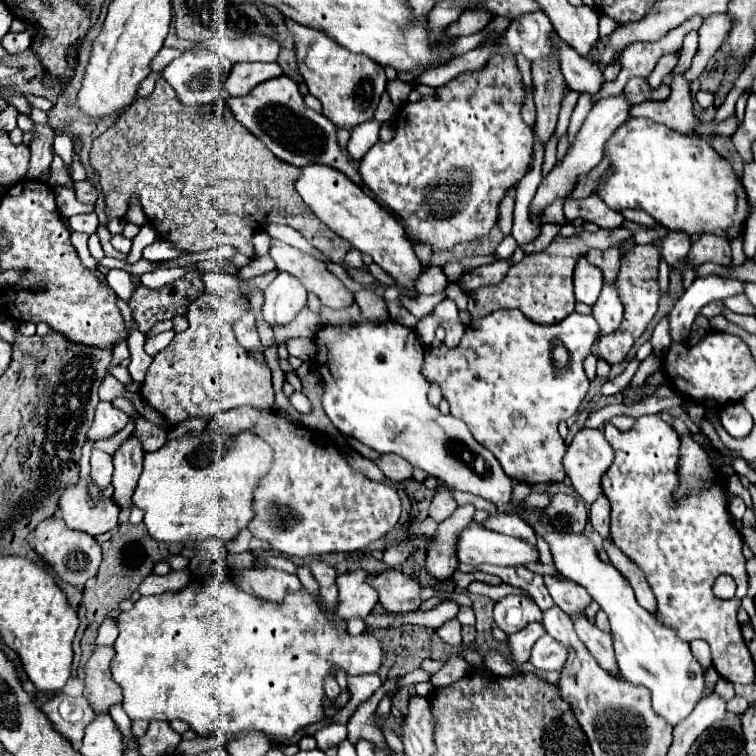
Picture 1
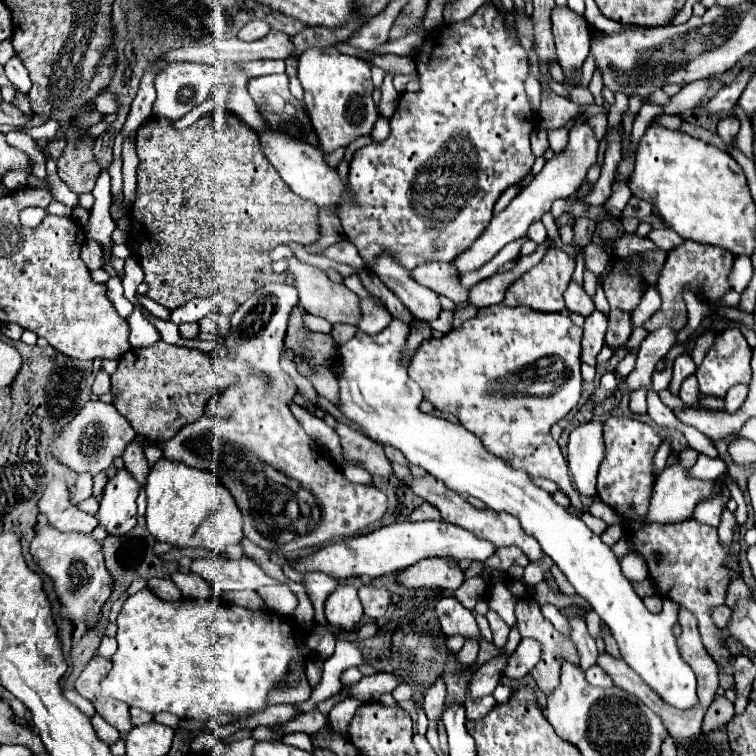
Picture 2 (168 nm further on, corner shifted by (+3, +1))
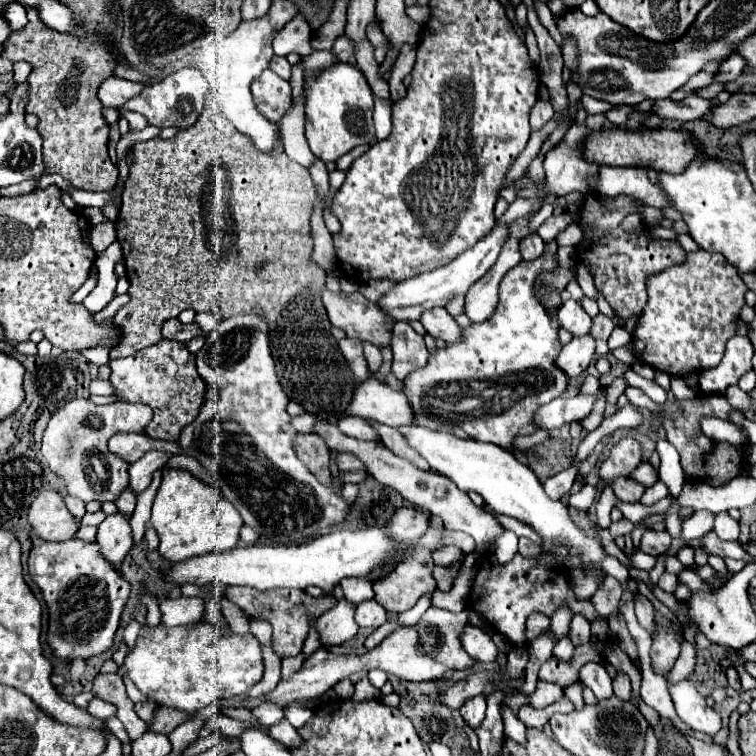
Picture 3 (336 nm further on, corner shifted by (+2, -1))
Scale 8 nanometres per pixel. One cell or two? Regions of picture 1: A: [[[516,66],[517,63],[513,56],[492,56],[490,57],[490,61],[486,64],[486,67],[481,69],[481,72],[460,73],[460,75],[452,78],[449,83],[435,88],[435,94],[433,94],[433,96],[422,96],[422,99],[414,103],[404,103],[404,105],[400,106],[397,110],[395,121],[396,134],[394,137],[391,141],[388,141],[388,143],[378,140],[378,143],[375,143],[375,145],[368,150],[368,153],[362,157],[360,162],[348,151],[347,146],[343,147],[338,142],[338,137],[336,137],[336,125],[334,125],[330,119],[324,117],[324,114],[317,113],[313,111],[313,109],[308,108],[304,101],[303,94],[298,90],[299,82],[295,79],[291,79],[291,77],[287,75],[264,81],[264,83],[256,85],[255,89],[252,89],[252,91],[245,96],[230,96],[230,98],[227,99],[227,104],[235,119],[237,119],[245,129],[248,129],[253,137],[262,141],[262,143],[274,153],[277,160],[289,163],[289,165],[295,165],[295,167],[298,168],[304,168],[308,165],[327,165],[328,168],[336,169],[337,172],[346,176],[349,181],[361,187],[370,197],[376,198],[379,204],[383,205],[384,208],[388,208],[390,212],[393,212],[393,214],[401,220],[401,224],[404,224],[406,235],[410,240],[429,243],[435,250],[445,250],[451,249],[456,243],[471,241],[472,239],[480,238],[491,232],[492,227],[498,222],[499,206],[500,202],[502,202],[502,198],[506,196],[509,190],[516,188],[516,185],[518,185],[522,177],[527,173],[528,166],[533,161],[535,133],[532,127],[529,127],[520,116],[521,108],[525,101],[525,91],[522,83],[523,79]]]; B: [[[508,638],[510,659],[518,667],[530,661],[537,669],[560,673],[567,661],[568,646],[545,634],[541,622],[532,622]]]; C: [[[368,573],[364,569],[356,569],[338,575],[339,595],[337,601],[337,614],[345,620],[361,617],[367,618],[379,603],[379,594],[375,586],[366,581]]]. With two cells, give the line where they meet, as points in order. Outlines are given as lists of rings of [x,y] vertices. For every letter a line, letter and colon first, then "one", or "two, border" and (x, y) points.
A: two, border (359, 162), (358, 171), (363, 184), (375, 197)
B: two, border (545, 634), (531, 647), (529, 660)
C: one

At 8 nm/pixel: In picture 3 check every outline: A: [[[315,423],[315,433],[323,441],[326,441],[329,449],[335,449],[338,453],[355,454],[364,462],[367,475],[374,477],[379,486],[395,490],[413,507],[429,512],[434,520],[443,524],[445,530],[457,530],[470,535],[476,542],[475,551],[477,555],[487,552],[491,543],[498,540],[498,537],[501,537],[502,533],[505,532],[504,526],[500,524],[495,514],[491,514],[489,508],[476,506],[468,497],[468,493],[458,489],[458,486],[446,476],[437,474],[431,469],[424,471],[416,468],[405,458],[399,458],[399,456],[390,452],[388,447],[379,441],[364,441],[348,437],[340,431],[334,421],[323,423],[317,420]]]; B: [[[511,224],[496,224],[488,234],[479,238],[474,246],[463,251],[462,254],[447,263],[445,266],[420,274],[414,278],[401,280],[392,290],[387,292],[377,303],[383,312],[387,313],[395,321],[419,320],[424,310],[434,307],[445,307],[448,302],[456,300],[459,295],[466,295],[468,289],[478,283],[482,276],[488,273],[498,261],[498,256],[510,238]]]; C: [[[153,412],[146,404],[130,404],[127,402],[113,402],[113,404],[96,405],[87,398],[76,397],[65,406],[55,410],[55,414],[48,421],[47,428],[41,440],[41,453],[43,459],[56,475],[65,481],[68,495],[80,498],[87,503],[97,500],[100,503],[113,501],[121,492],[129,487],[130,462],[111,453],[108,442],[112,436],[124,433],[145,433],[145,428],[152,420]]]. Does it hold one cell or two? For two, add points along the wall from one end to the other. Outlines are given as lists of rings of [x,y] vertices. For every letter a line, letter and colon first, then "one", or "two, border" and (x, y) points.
A: one
B: one
C: one

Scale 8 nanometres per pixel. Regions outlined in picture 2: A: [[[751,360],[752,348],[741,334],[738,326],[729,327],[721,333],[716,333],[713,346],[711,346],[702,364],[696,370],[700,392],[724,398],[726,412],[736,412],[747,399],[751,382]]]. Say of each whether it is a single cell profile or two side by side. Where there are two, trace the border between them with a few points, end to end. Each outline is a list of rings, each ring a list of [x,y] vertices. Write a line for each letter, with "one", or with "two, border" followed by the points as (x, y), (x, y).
A: two, border (748, 385), (746, 383), (737, 383), (726, 392), (724, 397)

